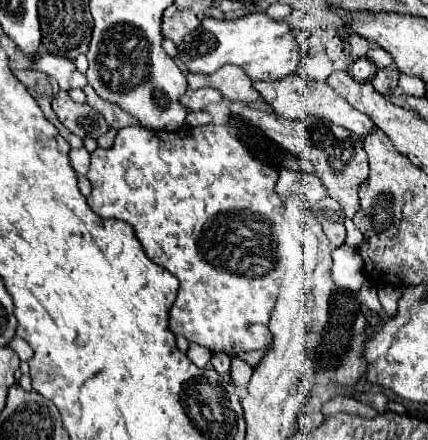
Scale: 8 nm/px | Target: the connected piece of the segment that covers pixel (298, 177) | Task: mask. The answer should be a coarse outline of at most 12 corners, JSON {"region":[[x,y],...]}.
{"region":[[280,172],[280,198],[302,194],[308,202],[328,196],[316,174]]}

